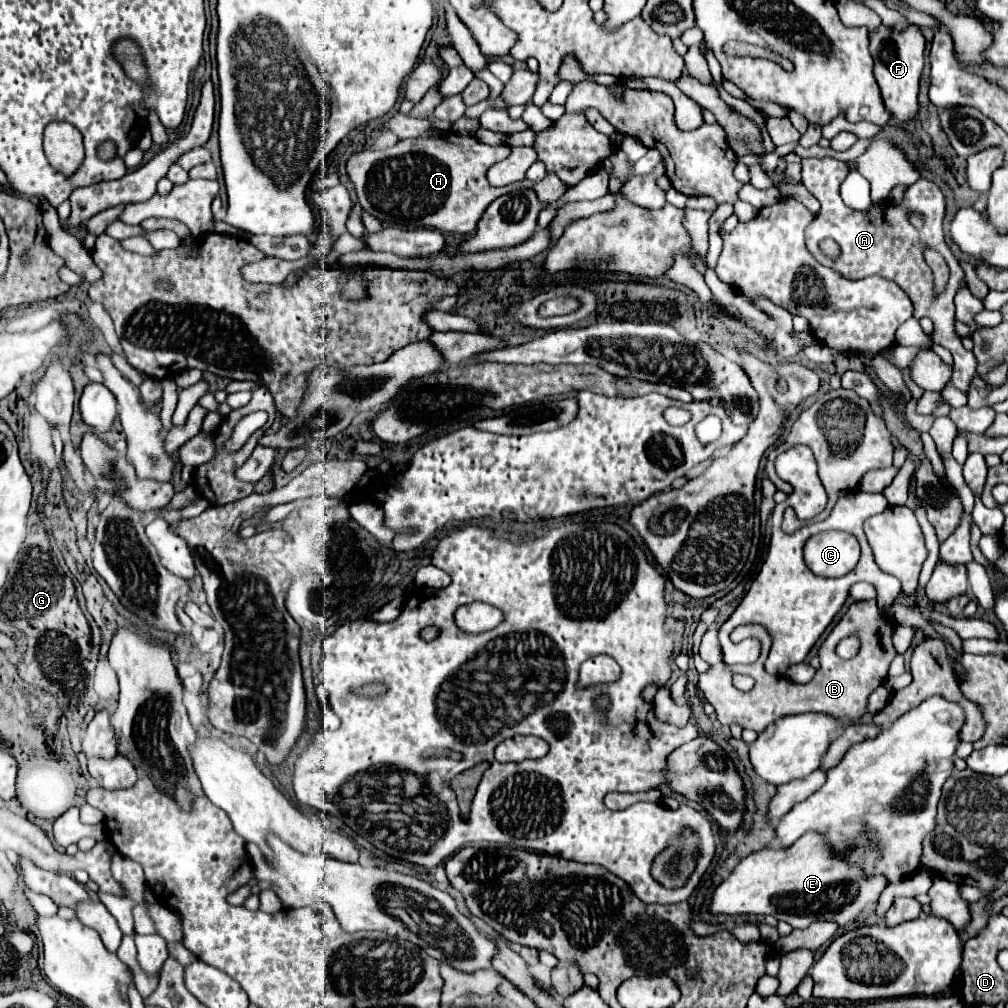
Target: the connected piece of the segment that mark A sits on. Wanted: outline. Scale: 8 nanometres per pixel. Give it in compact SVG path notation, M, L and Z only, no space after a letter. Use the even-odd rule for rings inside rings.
M830 157L802 159L802 183L820 201L820 211L816 219L804 231L808 251L816 257L816 261L820 261L820 265L836 269L842 277L848 277L850 281L858 281L868 275L880 275L898 283L914 305L914 317L916 319L930 317L934 321L934 335L932 335L934 343L946 347L954 357L952 385L962 393L968 393L972 377L976 377L976 361L974 361L974 353L966 351L960 343L960 337L954 333L954 295L960 287L960 281L964 279L964 271L960 269L958 259L952 255L950 247L944 241L942 219L944 219L946 201L940 187L928 179L918 179L914 185L908 187L902 205L892 205L884 201L884 203L874 203L868 211L852 211L840 201L840 185L846 179L846 175L848 175L848 167L844 161L830 159ZM906 211L922 213L926 217L924 227L914 229L908 223L908 217L904 215ZM828 237L834 239L842 249L840 259L836 261L826 259L818 249L820 241ZM924 249L938 251L950 267L950 279L944 291L940 293L934 291L934 273L924 261Z

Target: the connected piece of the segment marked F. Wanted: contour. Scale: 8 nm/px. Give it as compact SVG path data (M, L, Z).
M886 25L870 31L870 53L874 57L874 77L880 85L886 109L900 121L908 121L918 111L918 81L924 69L926 39L916 25L908 25L904 31L894 31Z

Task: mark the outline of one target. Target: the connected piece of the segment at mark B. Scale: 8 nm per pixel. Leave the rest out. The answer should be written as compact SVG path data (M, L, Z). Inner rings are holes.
M856 601L848 607L846 615L838 621L838 625L832 629L832 633L826 637L826 641L820 645L820 663L822 667L816 671L816 677L810 683L792 683L786 677L774 677L768 675L762 667L762 655L754 665L726 665L722 661L722 649L718 645L718 629L710 627L702 639L700 645L700 657L706 659L712 665L712 673L704 673L700 675L698 687L700 691L706 695L706 699L714 705L718 721L722 725L732 725L732 723L740 723L744 729L754 729L758 733L762 733L772 721L786 717L786 715L798 715L798 713L808 713L808 711L816 711L816 713L828 713L832 717L836 717L838 721L846 721L846 719L860 719L866 711L866 699L868 695L886 679L888 675L888 667L892 663L892 659L896 657L896 649L892 645L892 641L882 639L880 635L880 625L892 625L892 621L884 615L884 611L878 609L876 601ZM848 633L858 633L862 647L860 653L850 659L844 661L836 655L836 645L840 639L848 637ZM734 673L744 673L754 677L754 687L746 693L738 691L732 685L732 675Z

